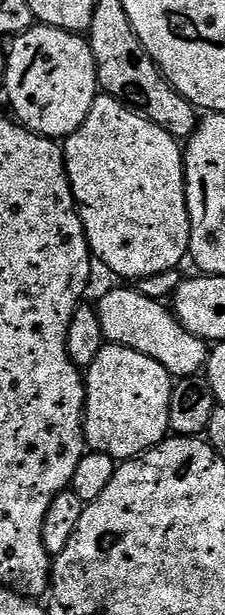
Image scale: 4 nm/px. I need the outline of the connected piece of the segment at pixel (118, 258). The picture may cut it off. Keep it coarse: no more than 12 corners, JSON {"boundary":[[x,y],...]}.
{"boundary":[[99,95],[62,151],[87,243],[135,283],[191,247],[185,149]]}

